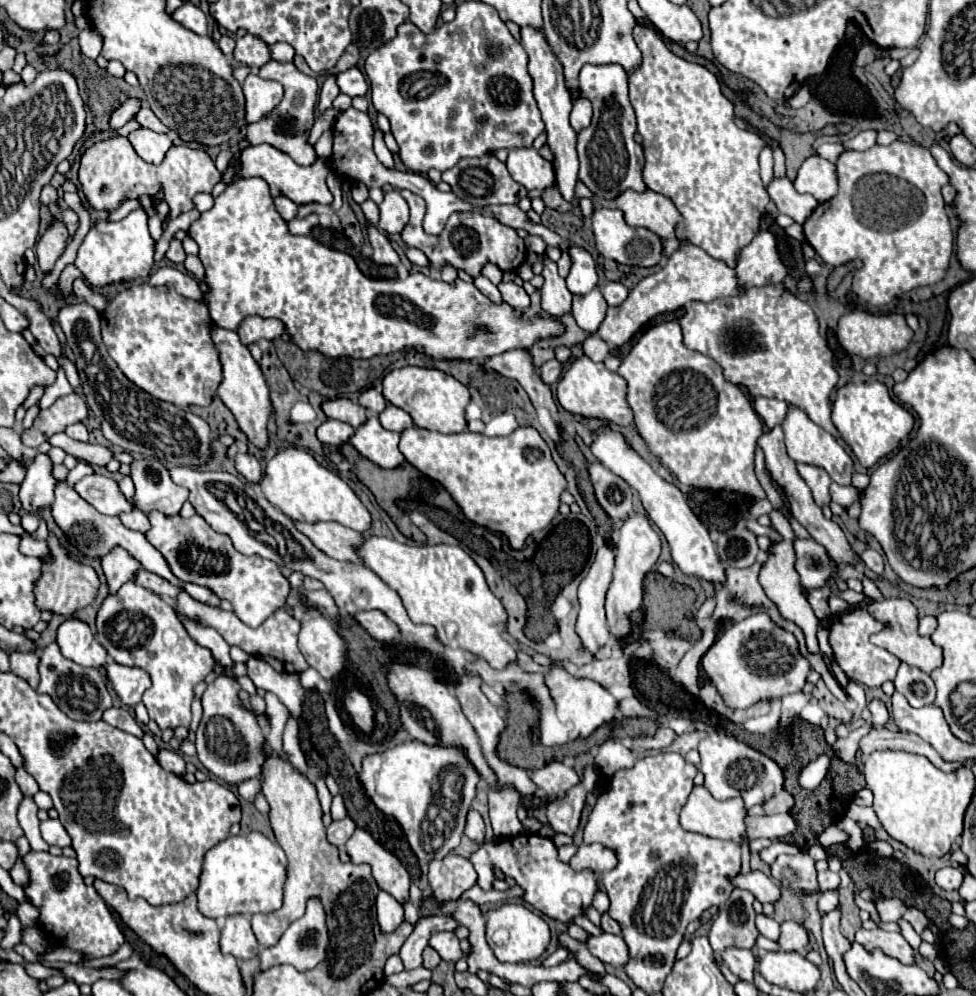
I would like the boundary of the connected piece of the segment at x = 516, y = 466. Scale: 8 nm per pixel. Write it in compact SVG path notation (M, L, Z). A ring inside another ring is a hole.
M411 426L401 432L399 450L411 466L415 466L431 480L437 480L451 494L451 498L463 510L467 520L503 534L509 540L511 548L515 550L523 546L527 536L543 530L551 522L551 518L559 510L559 496L567 488L565 476L559 472L557 464L553 462L545 440L531 426L521 426L509 436L501 436L501 438L489 438L485 434L475 434L475 432L441 434Z

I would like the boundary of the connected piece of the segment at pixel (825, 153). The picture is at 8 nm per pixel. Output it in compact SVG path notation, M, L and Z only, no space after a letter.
M821 144L815 151L815 154L836 163L841 153L844 151L842 144Z

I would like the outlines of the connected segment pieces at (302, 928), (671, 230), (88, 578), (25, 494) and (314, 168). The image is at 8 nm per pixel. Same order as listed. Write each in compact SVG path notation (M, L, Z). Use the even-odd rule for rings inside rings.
M313 896L307 902L307 912L303 914L303 918L291 922L275 946L263 948L259 952L261 968L285 964L285 960L307 960L307 968L315 968L319 962L323 962L327 958L327 950L329 950L329 932L327 932L327 922L325 922L325 910L323 910L321 900L317 896Z
M623 192L617 200L607 202L607 200L597 200L595 206L613 206L625 212L625 220L629 226L641 226L647 228L651 232L655 232L661 238L663 244L663 258L669 258L675 250L679 250L681 246L689 244L687 240L679 238L675 234L677 226L683 224L681 214L677 212L677 208L673 208L673 202L661 194L655 192Z
M49 534L49 548L53 554L53 562L51 564L43 564L43 574L41 580L37 580L35 584L35 598L37 598L37 606L41 610L51 610L57 614L73 614L81 608L85 608L97 594L99 588L99 578L95 574L95 570L87 564L79 564L77 560L69 558L65 548L59 546L59 542Z
M37 454L35 462L29 464L27 476L21 484L19 500L23 508L31 514L41 512L43 508L51 506L53 502L53 488L55 488L55 478L51 476L51 460L47 454Z
M259 144L259 146L249 146L245 150L241 150L239 156L239 164L229 164L227 170L221 174L221 182L231 184L237 178L251 178L251 176L261 176L271 190L271 196L287 196L289 200L293 200L297 206L301 204L311 204L311 202L319 202L329 206L333 202L333 194L329 192L327 184L325 184L325 176L331 172L329 162L319 158L315 164L311 166L301 166L295 164L285 152L269 146L269 144Z

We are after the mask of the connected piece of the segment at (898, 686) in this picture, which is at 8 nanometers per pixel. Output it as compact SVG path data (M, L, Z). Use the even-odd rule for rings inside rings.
M901 662L899 670L897 670L897 676L895 676L895 690L901 692L913 708L921 708L921 706L933 704L933 700L935 700L935 686L933 686L931 676L925 674L925 672L921 672L921 670L917 670L917 668L913 668L913 666L907 666L905 662ZM915 682L925 684L925 688L927 688L927 690L925 690L925 696L919 698L919 696L913 694L911 686L913 686Z

